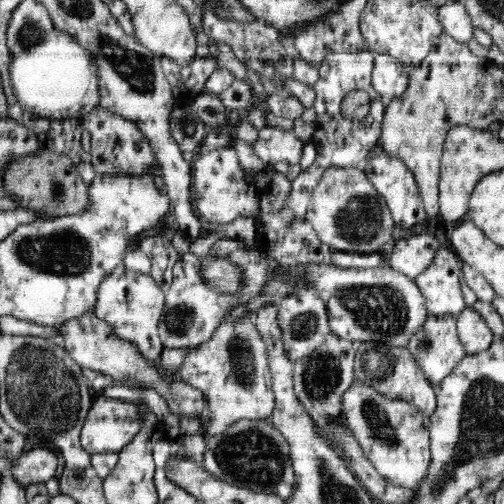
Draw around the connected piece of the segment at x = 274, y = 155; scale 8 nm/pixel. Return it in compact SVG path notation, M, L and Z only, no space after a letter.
M266 126L259 130L258 138L252 147L254 147L254 153L268 166L272 166L281 160L290 165L300 162L304 143L293 130Z

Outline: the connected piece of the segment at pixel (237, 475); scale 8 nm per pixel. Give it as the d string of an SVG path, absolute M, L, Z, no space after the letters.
M270 420L236 422L224 433L207 436L206 445L203 467L214 479L257 493L280 495L284 500L294 492L290 445Z

